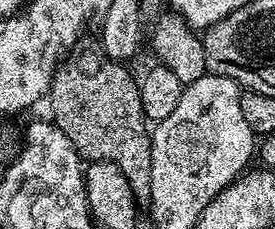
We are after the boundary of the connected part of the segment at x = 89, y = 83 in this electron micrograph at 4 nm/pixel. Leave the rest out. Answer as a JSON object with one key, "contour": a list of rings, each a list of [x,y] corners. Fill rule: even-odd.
{"contour":[[[97,50],[94,51],[71,54],[55,71],[48,92],[49,114],[64,137],[72,141],[83,160],[90,163],[108,161],[116,165],[116,169],[124,173],[135,200],[149,200],[152,185],[152,131],[142,108],[139,80],[130,76],[126,68],[129,66],[118,61],[104,61],[103,56]]]}

